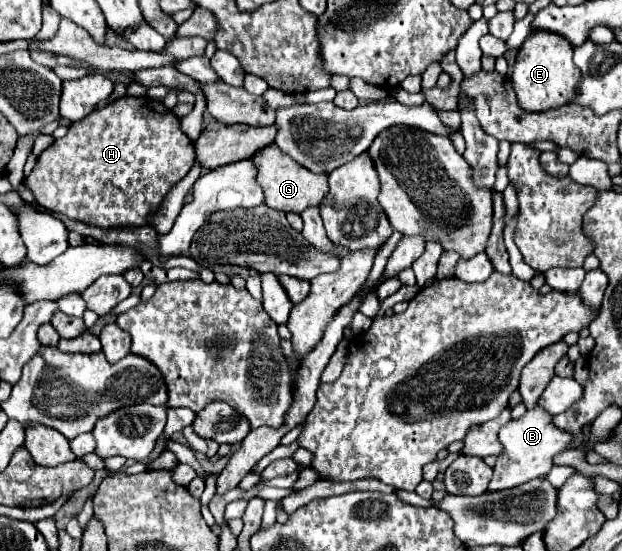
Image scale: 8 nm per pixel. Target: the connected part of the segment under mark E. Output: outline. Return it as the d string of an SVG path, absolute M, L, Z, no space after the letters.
M551 32L531 34L517 52L511 84L517 94L517 102L525 112L547 112L565 106L577 98L581 82L581 70L573 64L573 48L563 36Z

